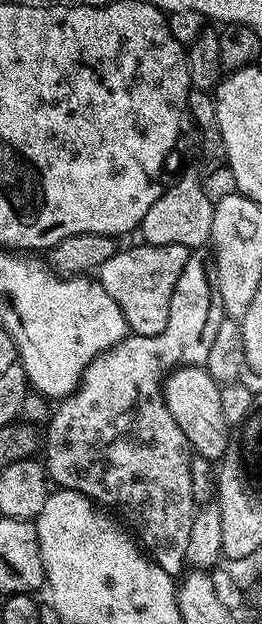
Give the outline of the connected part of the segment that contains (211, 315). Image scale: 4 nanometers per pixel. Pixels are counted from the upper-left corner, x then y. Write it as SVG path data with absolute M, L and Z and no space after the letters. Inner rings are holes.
M198 247L190 252L183 275L179 275L179 283L175 283L167 327L163 327L159 335L150 337L126 335L115 347L93 358L74 393L64 398L57 410L52 410L47 421L49 430L43 433L43 464L50 482L63 489L74 489L116 514L132 530L153 562L174 579L180 578L187 569L185 556L195 502L191 491L189 440L179 431L179 423L171 419L163 382L183 365L204 366L211 343L215 343L219 323L224 320L224 305L216 282L216 259L208 248Z

